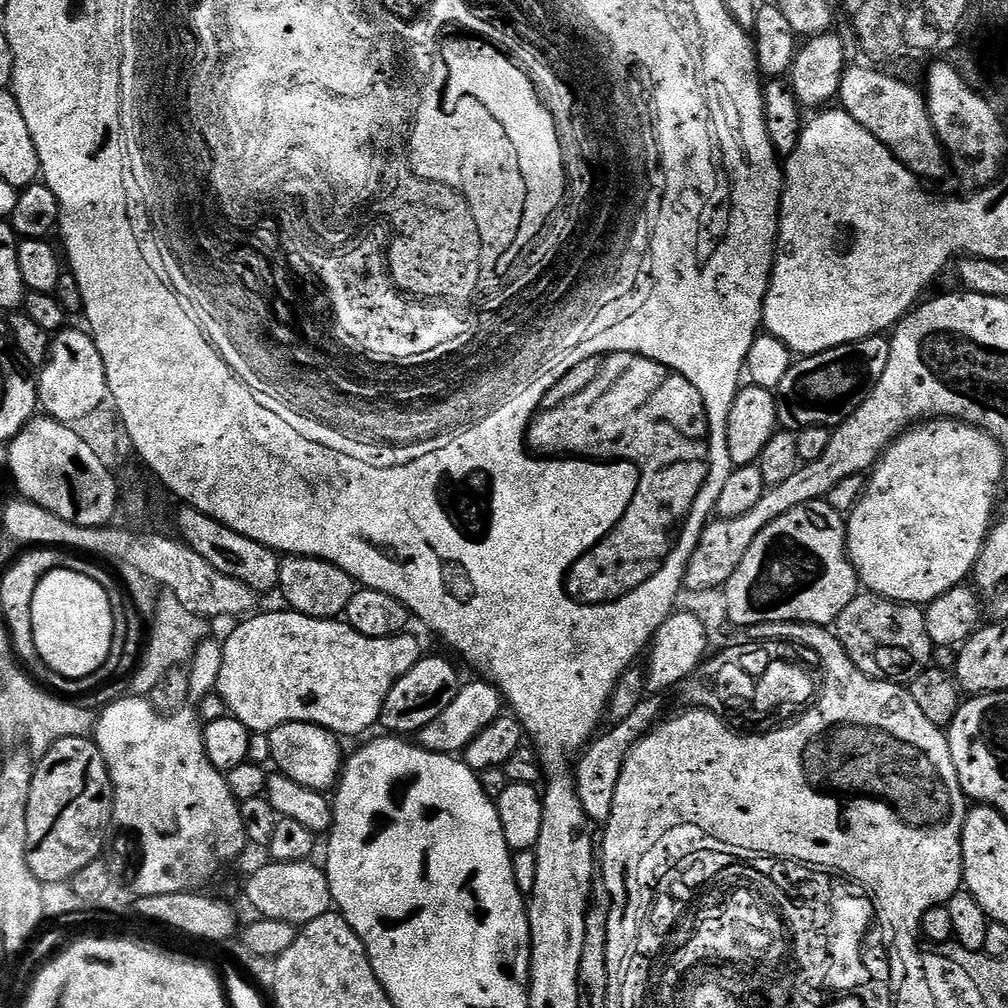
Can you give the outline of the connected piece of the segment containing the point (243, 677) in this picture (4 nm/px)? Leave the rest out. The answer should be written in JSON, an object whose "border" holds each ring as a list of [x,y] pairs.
{"border":[[[291,610],[283,611],[264,612],[261,616],[256,616],[257,614],[249,615],[229,634],[228,641],[226,639],[223,641],[224,657],[222,658],[222,668],[216,675],[215,691],[225,700],[227,711],[242,721],[252,734],[258,734],[258,732],[267,734],[273,728],[286,723],[287,720],[302,720],[307,724],[317,724],[330,732],[336,733],[337,737],[340,738],[356,736],[359,732],[366,731],[372,723],[375,725],[380,719],[380,711],[386,702],[386,694],[390,692],[396,679],[402,674],[406,674],[406,670],[410,670],[416,665],[417,660],[421,659],[422,651],[420,652],[419,642],[414,637],[408,636],[409,634],[374,638],[373,636],[360,634],[358,630],[354,630],[348,623],[341,622],[336,618],[307,616],[301,612]]]}

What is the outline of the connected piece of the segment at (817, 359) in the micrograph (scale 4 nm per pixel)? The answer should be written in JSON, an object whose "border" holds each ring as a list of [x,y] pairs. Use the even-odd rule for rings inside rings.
{"border":[[[884,334],[797,359],[774,390],[779,427],[799,430],[810,426],[826,429],[839,426],[874,390],[882,378],[882,370],[886,370],[886,362],[890,362],[890,340]]]}

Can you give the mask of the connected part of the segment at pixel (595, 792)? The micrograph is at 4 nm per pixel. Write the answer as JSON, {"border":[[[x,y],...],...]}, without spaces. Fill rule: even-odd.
{"border":[[[646,698],[641,704],[634,706],[634,710],[630,710],[627,718],[616,720],[609,732],[601,731],[599,735],[589,740],[579,753],[574,764],[576,789],[580,795],[582,810],[586,810],[588,819],[592,821],[593,825],[603,826],[607,824],[612,813],[614,790],[618,784],[622,766],[633,746],[644,737],[645,732],[649,731],[665,715],[663,712],[664,704],[662,701]]]}

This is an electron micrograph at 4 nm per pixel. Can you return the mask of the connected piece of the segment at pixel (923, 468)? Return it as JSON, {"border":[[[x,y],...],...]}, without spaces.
{"border":[[[928,418],[923,422],[917,422],[907,430],[900,433],[887,448],[884,449],[880,458],[871,469],[866,480],[864,495],[861,496],[856,507],[846,516],[846,527],[848,529],[848,557],[856,568],[859,583],[869,593],[883,596],[887,600],[902,604],[915,604],[927,606],[933,600],[937,600],[946,590],[959,588],[973,575],[976,559],[983,549],[984,540],[987,539],[990,525],[993,523],[992,507],[996,504],[996,487],[1004,476],[1004,460],[1006,454],[1000,449],[1000,443],[974,424],[967,424],[965,420],[955,418]]]}

